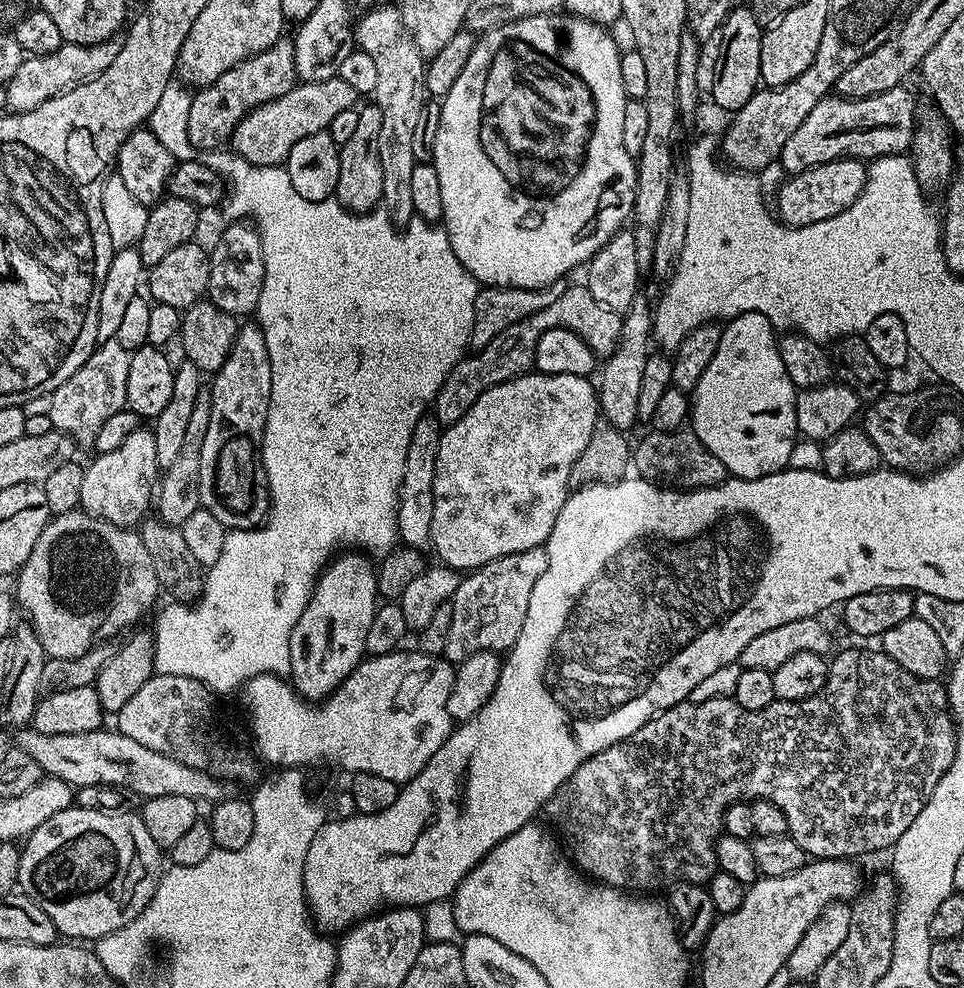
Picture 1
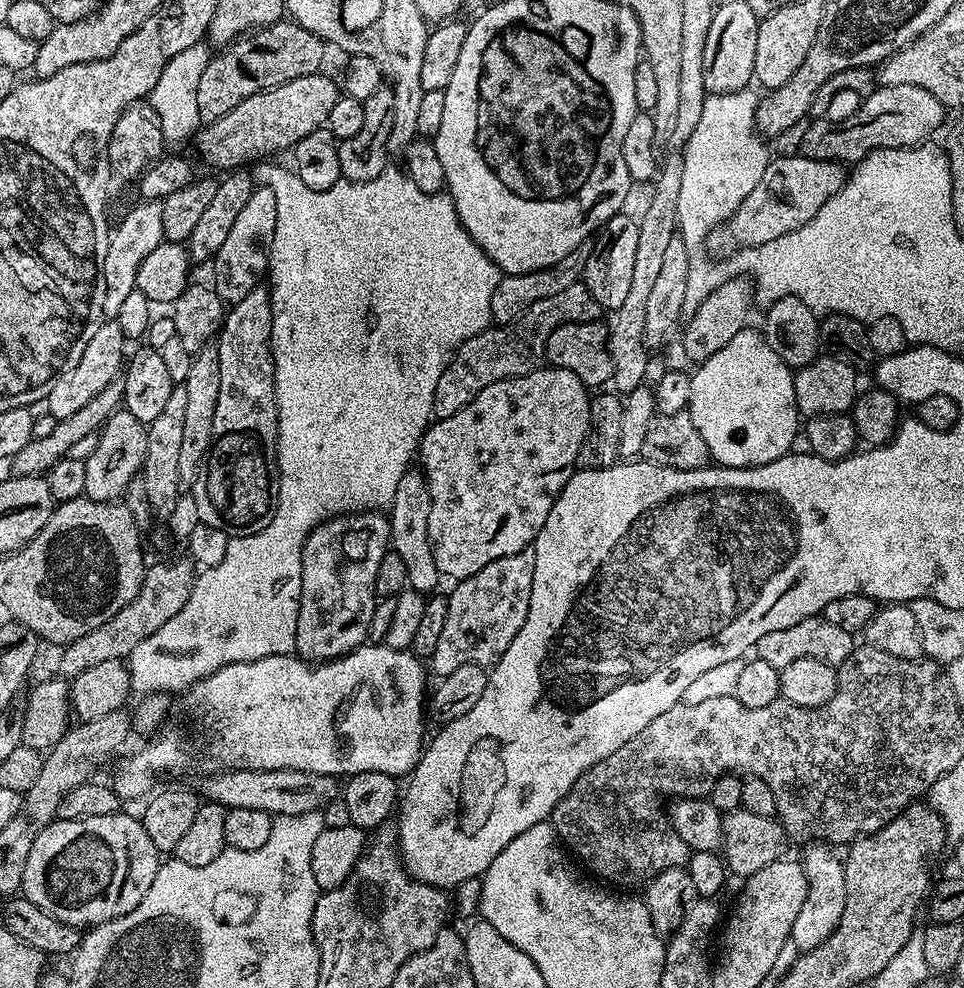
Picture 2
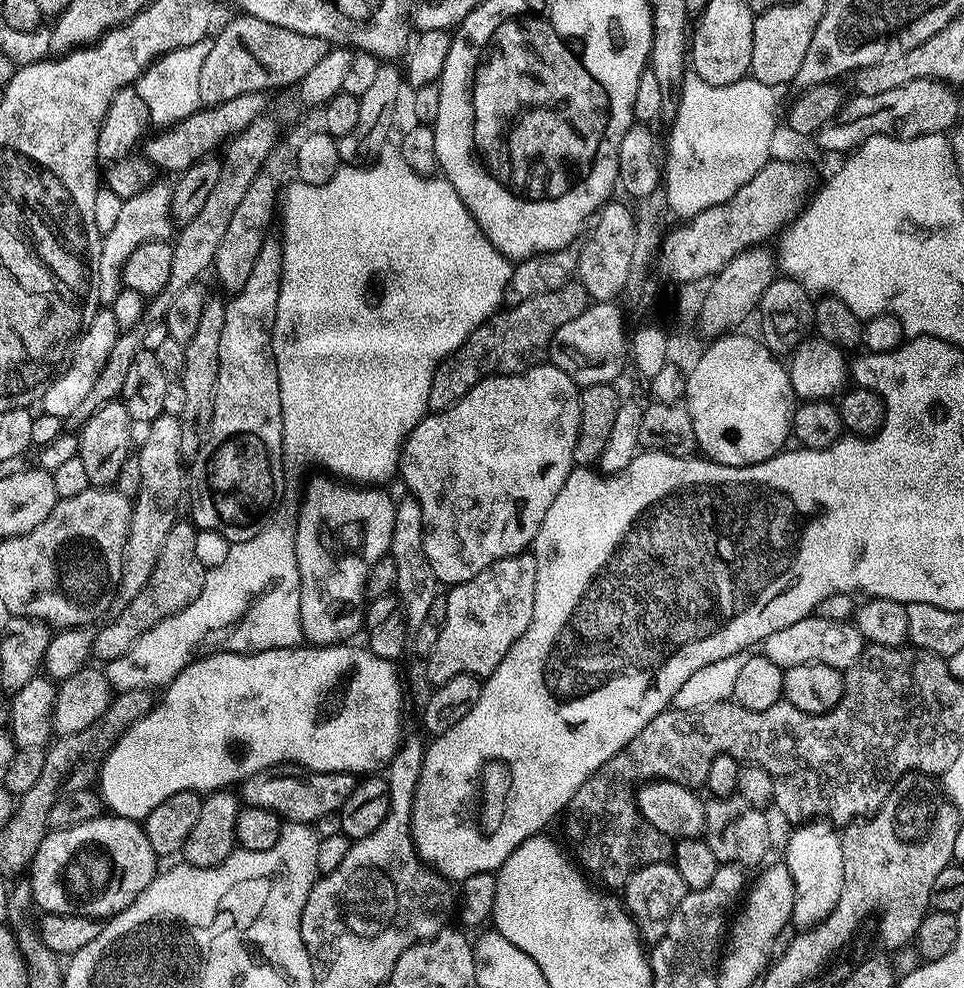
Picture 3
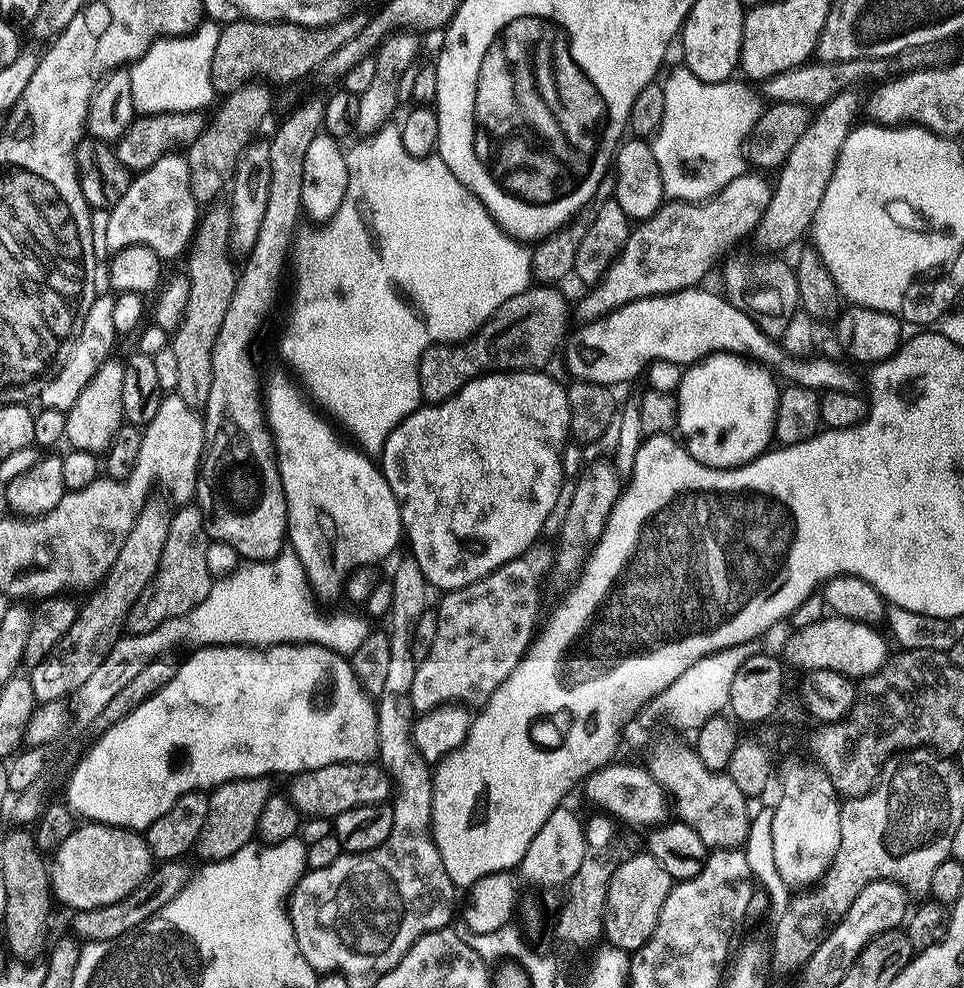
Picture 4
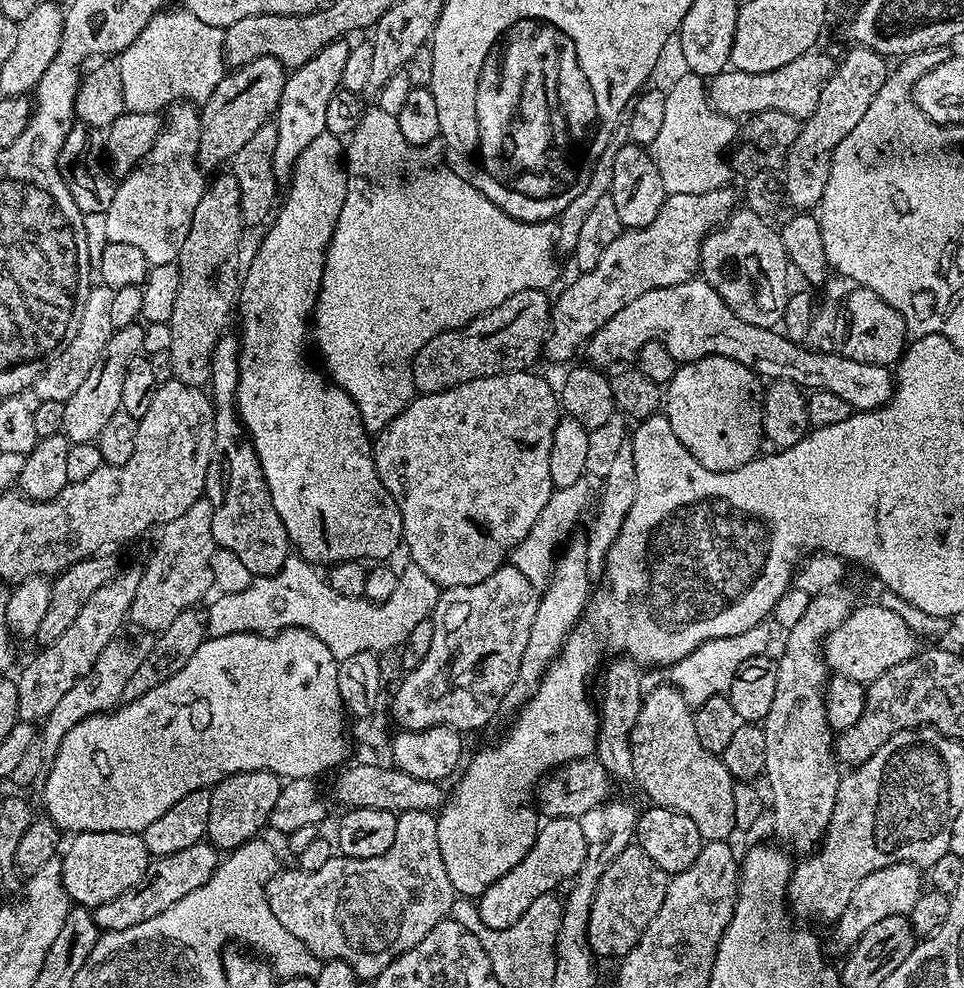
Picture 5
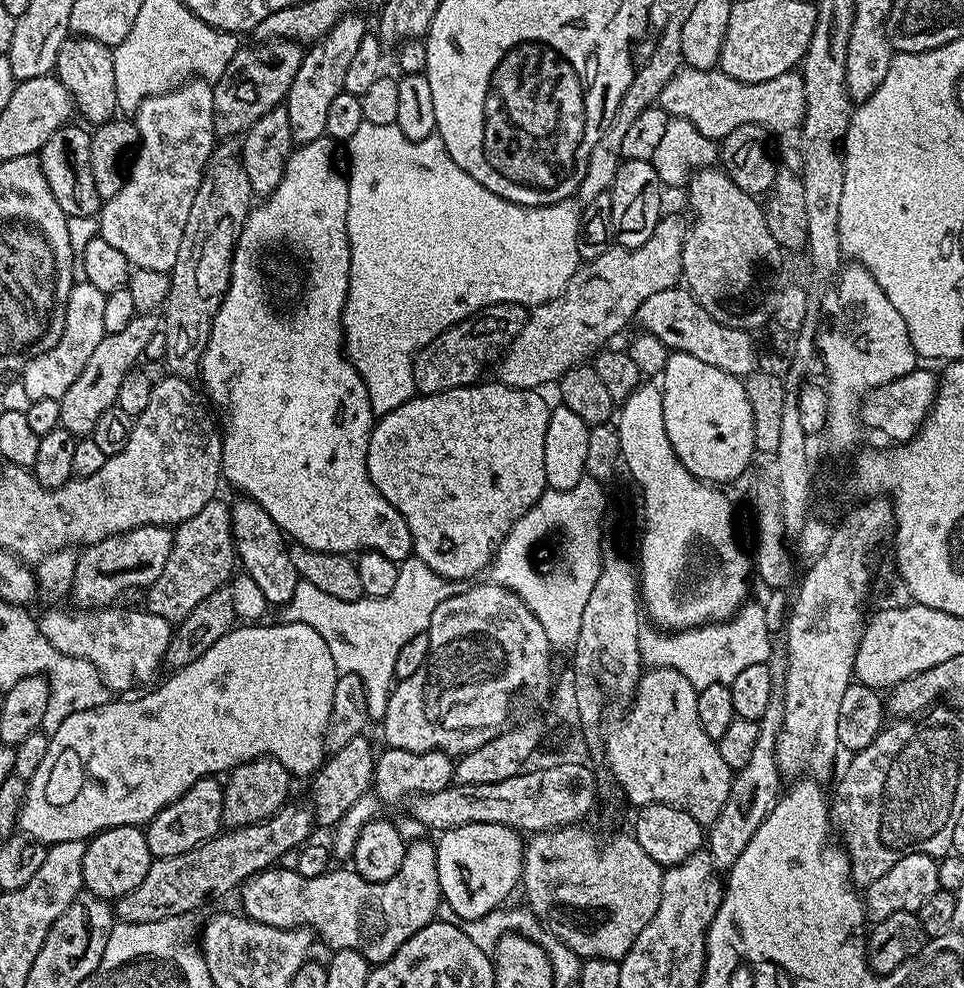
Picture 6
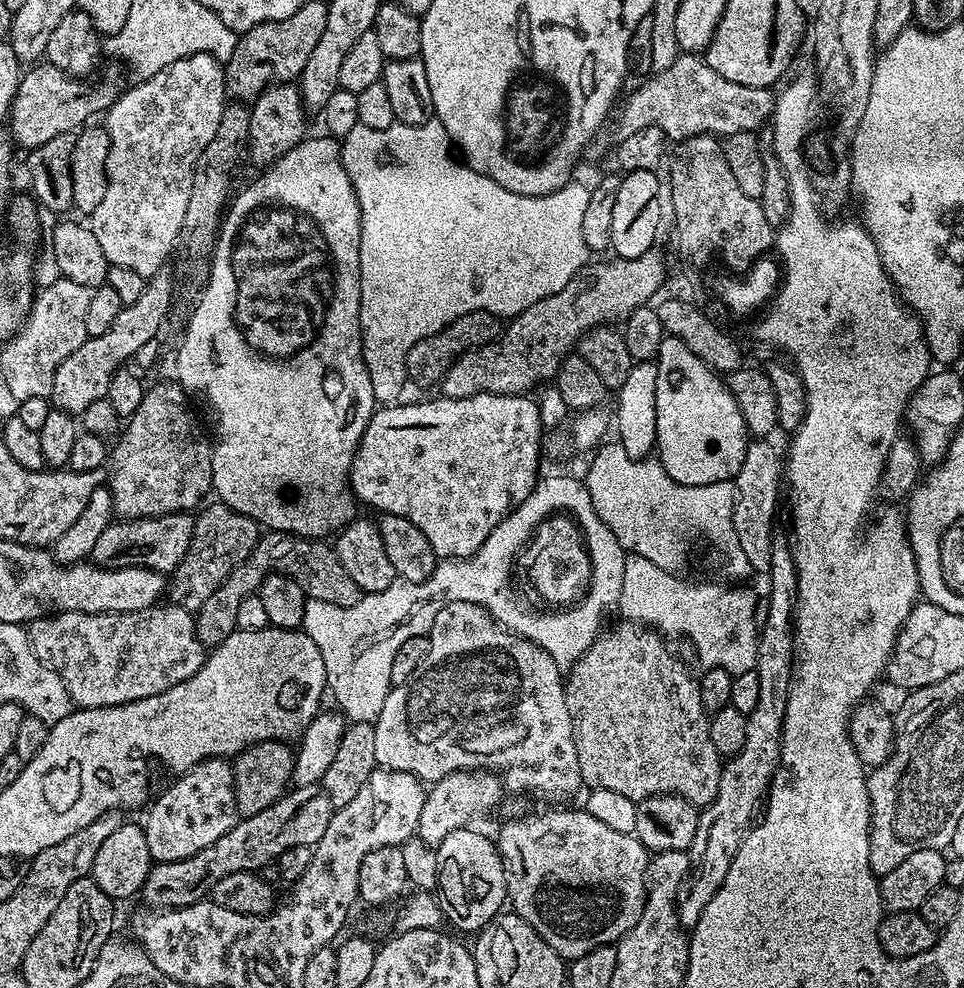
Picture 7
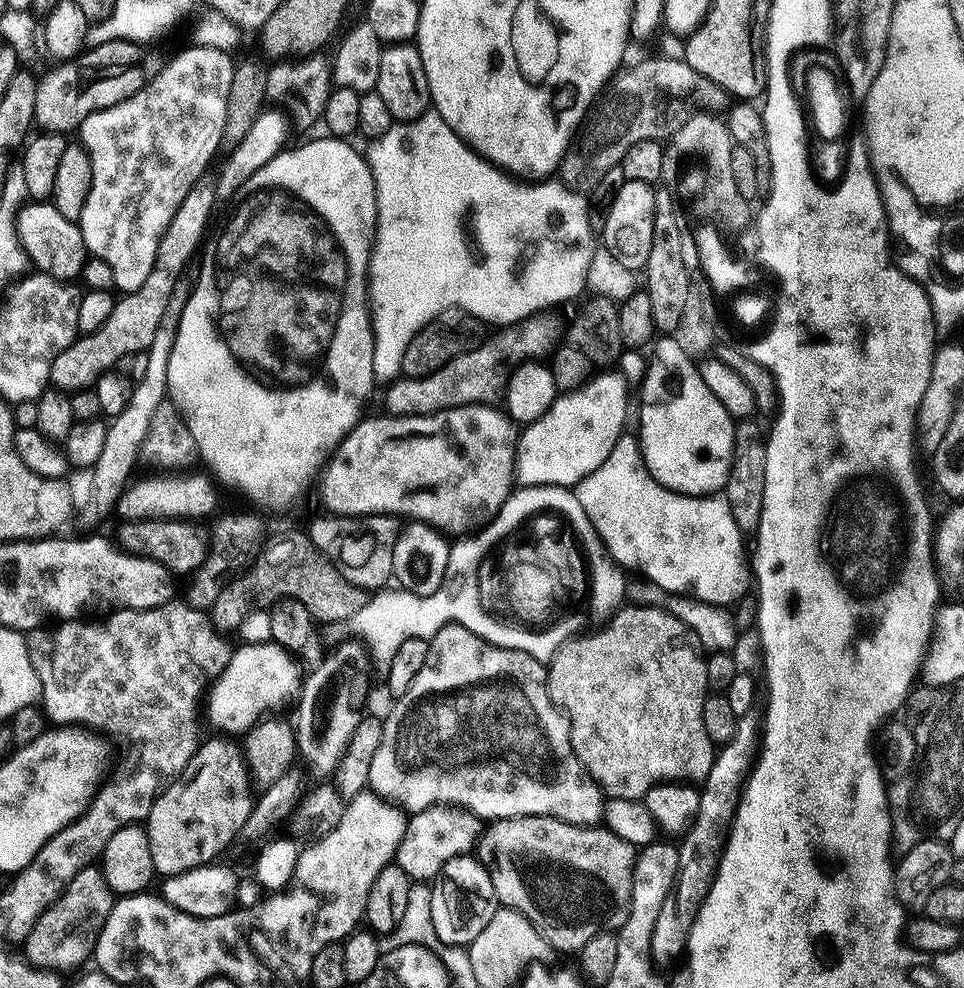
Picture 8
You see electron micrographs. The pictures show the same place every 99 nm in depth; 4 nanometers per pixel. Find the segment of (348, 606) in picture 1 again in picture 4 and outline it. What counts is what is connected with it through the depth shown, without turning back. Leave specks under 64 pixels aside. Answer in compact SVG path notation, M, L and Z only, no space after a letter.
M284 376L274 377L269 384L267 381L266 415L268 429L272 431L272 440L276 443L276 461L286 498L287 539L290 548L292 546L291 551L302 562L311 595L320 602L341 599L344 583L355 568L367 564L379 565L380 560L386 559L402 544L400 504L394 498L394 490L390 490L377 461L347 439L340 440L341 433L327 419L322 420L304 402L305 397L302 394L300 397L292 386L293 381Z

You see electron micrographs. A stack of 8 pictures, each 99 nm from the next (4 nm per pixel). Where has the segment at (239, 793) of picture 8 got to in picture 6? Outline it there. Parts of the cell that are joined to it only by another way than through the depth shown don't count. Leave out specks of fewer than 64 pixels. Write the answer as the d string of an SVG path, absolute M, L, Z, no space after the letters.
M209 778L194 782L182 798L170 802L153 820L146 825L144 837L150 846L150 854L154 858L170 858L174 854L186 854L186 850L194 850L202 842L214 838L222 832L222 798L224 785L219 779Z

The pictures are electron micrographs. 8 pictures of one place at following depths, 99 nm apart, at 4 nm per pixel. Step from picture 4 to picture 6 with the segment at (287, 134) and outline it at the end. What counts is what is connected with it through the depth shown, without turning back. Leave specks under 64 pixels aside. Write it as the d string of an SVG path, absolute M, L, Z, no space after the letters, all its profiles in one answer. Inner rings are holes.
M349 14L343 16L321 40L315 41L305 51L302 66L298 66L294 82L290 82L288 99L282 105L286 110L286 118L290 120L293 145L309 144L325 135L330 102L344 91L346 70L354 59L355 52L358 51L358 42L362 42L362 38L369 35L369 32L367 22L360 14ZM239 498L231 501L232 510L232 541L236 544L236 554L238 564L241 569L262 590L266 602L270 606L283 606L294 598L294 590L301 582L301 578L296 573L296 567L292 561L292 553L286 543L286 537L280 528L262 510L262 506L251 498ZM284 543L286 543L284 545ZM244 567L244 568L243 568Z

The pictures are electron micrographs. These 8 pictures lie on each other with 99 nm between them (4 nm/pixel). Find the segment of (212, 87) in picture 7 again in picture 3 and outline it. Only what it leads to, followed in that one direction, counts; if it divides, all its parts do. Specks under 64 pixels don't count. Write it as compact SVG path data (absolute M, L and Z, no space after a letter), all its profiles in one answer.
M154 182L149 188L142 190L142 194L134 194L134 198L123 201L119 205L120 213L117 214L112 229L103 233L98 254L98 298L101 305L111 306L120 293L120 275L126 266L126 258L130 258L130 254L134 254L138 246L155 240L173 239L172 189L167 183L160 183Z

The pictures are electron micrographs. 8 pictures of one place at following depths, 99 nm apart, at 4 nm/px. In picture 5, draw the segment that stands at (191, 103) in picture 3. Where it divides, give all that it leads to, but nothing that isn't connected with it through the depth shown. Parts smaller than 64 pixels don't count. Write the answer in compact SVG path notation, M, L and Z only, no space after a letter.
M183 10L157 12L150 22L146 22L146 30L130 42L130 46L119 53L118 63L122 74L122 98L124 106L130 112L163 113L173 104L181 102L203 102L214 94L214 86L226 75L224 62L224 29L215 28L202 18L194 18L194 14Z

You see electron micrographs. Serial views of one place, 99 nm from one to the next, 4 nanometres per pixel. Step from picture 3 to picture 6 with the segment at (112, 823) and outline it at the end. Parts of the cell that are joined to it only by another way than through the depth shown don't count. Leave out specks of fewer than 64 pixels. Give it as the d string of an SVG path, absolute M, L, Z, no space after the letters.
M131 824L97 832L85 843L82 878L84 888L91 895L115 902L130 890L134 890L134 886L138 886L138 882L142 882L142 878L146 878L146 870L150 870L154 857L150 854L150 846L146 842L144 834L143 827Z

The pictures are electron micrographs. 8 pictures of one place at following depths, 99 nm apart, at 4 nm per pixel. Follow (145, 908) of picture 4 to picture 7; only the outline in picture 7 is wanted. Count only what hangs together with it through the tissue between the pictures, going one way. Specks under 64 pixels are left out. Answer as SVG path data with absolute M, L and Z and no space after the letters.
M320 784L301 788L293 787L259 814L237 819L236 824L226 834L218 838L206 850L198 850L182 862L153 863L146 882L138 893L149 909L185 908L198 903L211 893L212 888L228 874L258 872L270 862L275 863L280 856L293 846L313 847L325 834L333 814L332 803L326 790Z

